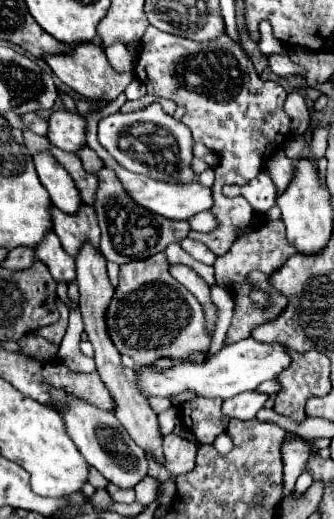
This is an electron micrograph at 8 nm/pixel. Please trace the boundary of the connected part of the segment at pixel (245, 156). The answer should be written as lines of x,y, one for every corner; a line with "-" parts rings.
149,25
141,39
133,71
145,83
149,95
171,99
175,105
185,107
181,123
191,129
193,141
201,141
217,153
219,169
215,169
215,185
211,187
215,199
211,211
219,219
219,227
211,233
191,231
189,237
205,243
215,255
225,255
255,211
245,197
231,199
223,195
223,185
245,185
251,181
267,157
279,151
281,141
291,135
291,123
283,111
287,93
281,91
281,85
263,81
255,71
249,71
245,51
227,35
197,43

